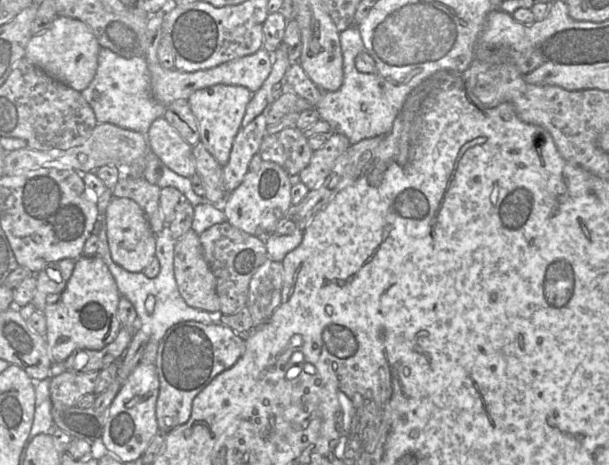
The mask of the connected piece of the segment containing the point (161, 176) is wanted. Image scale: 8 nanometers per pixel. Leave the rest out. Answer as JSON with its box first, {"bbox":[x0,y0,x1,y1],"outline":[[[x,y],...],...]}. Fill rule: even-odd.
{"bbox":[143,152,209,206],"outline":[[[150,152],[146,157],[143,177],[149,183],[157,185],[160,188],[170,186],[180,190],[187,198],[187,201],[193,206],[200,203],[209,203],[204,197],[199,196],[193,191],[190,178],[181,176],[170,170],[156,155]]]}

